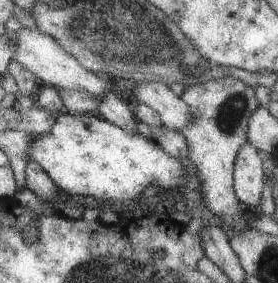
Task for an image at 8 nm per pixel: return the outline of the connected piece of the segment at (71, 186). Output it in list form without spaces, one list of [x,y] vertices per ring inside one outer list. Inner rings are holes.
[[[98,113],[59,114],[49,132],[31,140],[28,160],[37,162],[58,188],[72,197],[136,200],[142,197],[146,186],[157,185],[160,193],[170,188],[179,190],[187,177],[187,160],[169,155],[155,140],[122,130]]]

